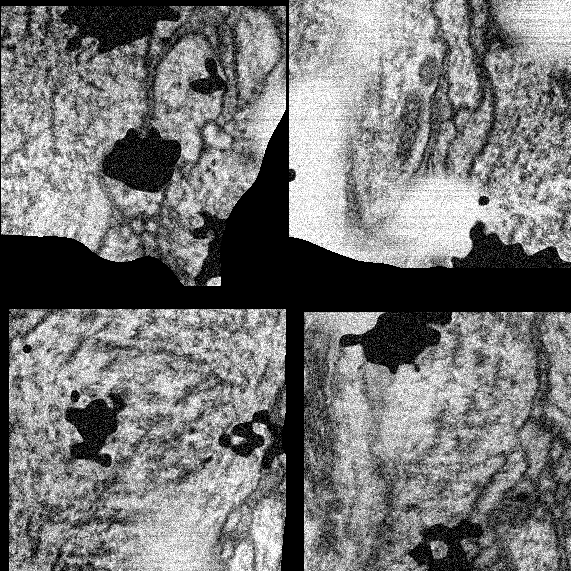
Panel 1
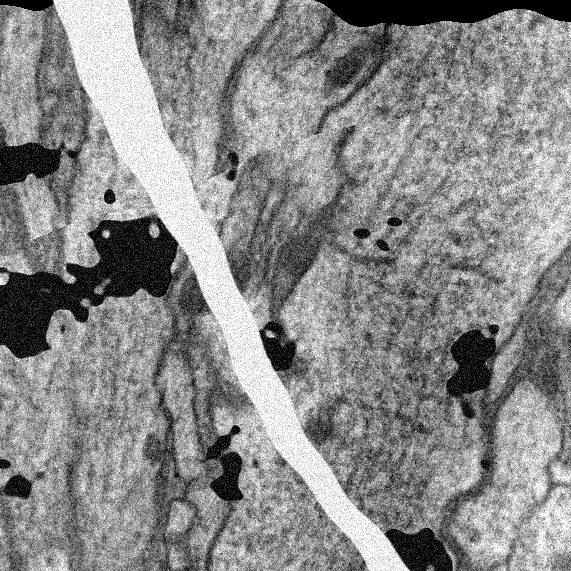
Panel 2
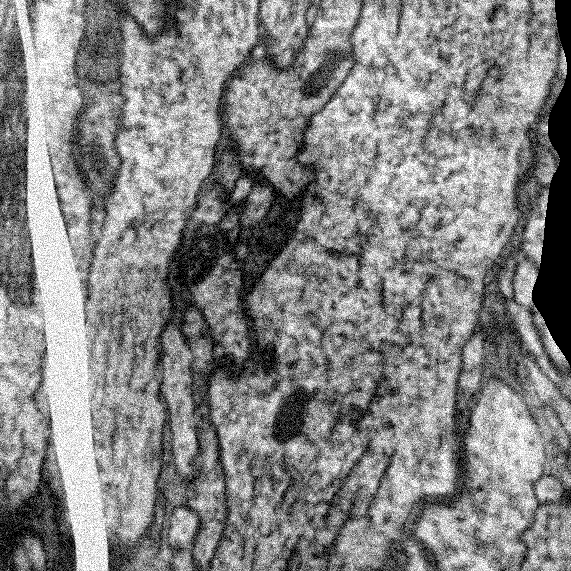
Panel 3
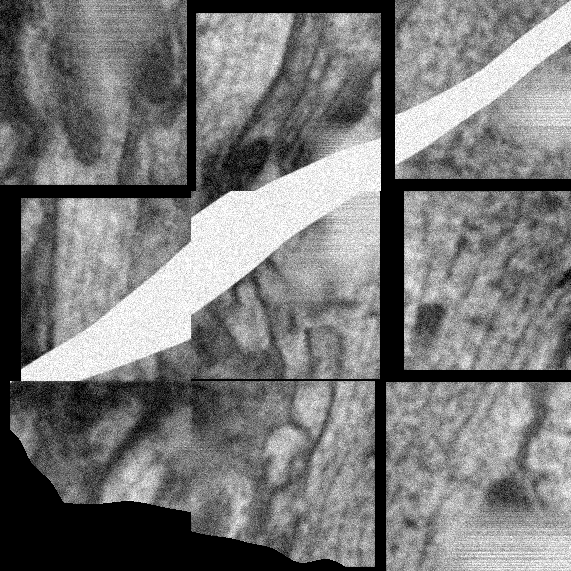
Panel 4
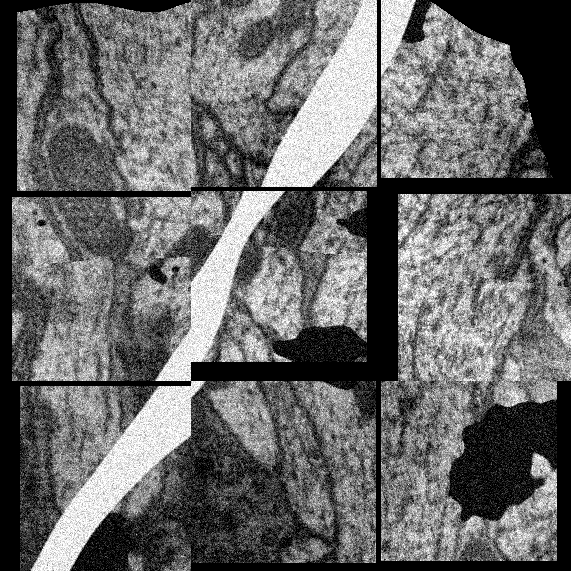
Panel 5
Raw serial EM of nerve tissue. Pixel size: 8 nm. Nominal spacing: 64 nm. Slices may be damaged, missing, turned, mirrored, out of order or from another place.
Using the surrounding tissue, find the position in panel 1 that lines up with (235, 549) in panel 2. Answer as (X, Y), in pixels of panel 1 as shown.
(493, 169)

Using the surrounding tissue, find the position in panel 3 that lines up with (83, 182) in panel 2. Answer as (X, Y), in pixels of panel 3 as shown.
(120, 168)

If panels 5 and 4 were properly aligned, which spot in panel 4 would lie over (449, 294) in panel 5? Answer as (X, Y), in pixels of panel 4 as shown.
(505, 217)

